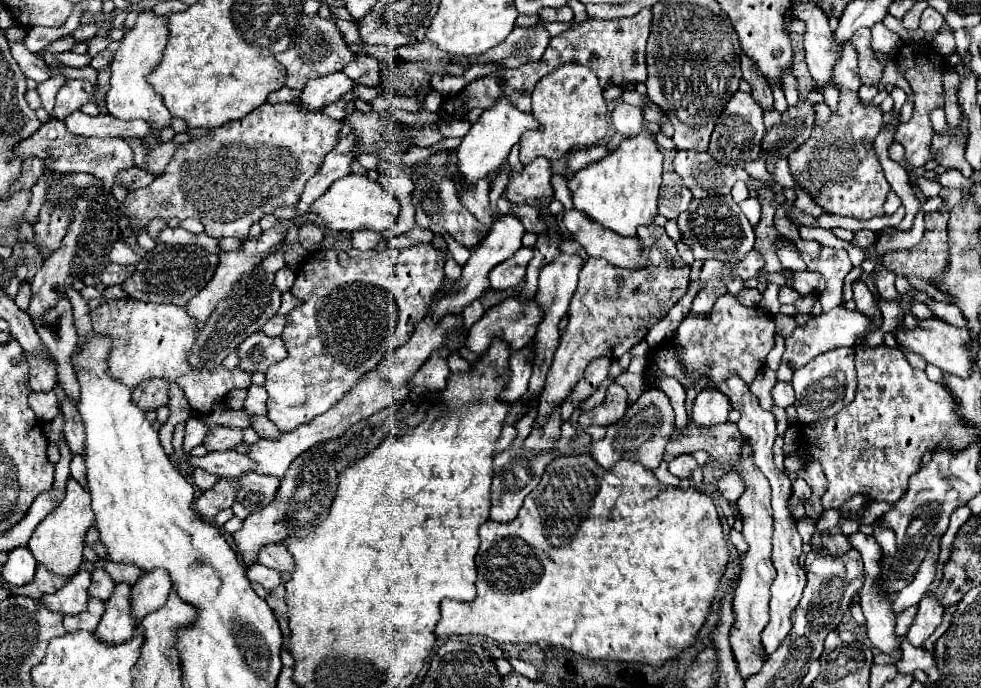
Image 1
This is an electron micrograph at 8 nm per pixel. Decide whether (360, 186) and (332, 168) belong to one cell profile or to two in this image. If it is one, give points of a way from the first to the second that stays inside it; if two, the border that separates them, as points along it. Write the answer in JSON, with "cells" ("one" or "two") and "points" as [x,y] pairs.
{"cells":"two","points":[[312,212],[312,204],[318,198],[321,198],[333,183],[352,173]]}

